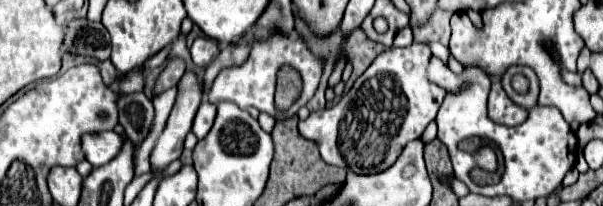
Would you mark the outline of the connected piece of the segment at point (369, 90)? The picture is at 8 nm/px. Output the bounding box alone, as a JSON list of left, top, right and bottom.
[300,43,444,175]

